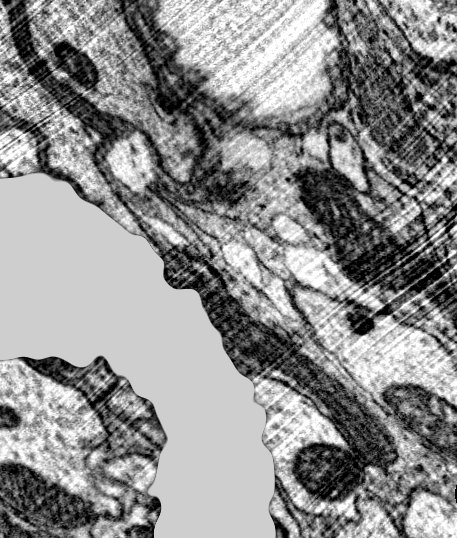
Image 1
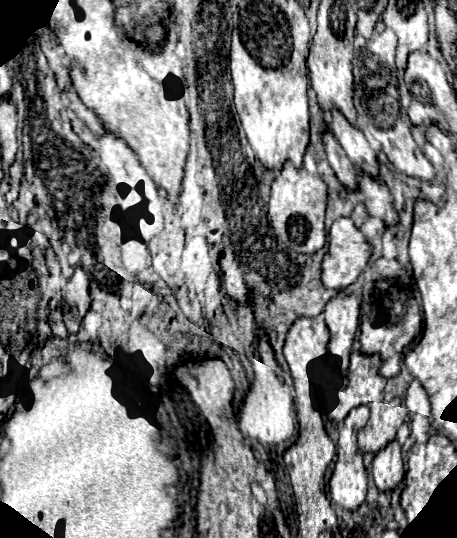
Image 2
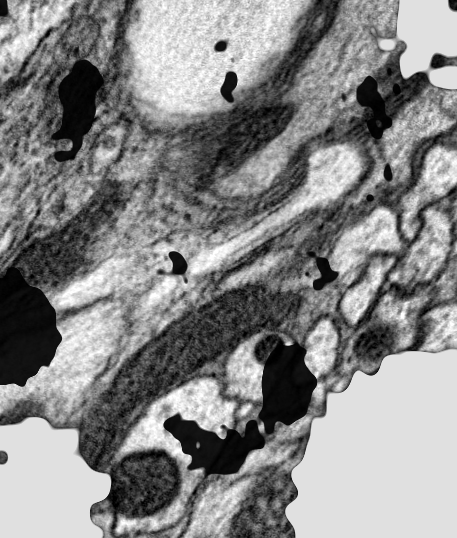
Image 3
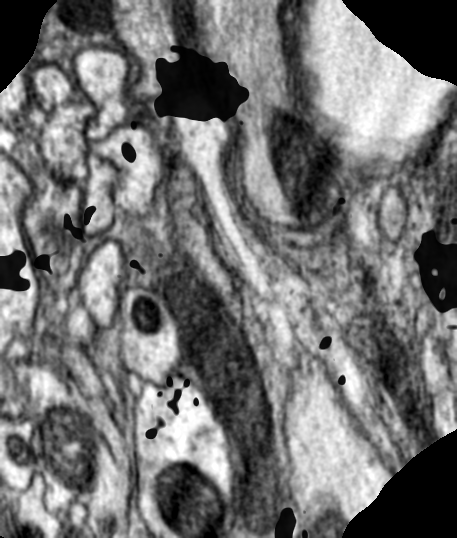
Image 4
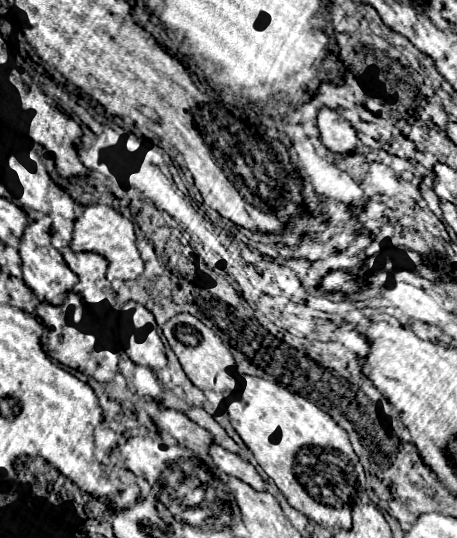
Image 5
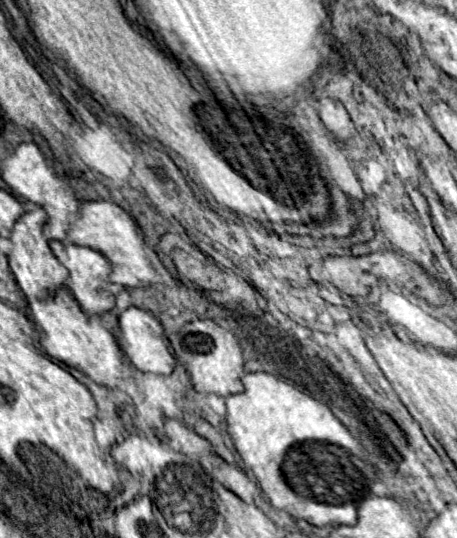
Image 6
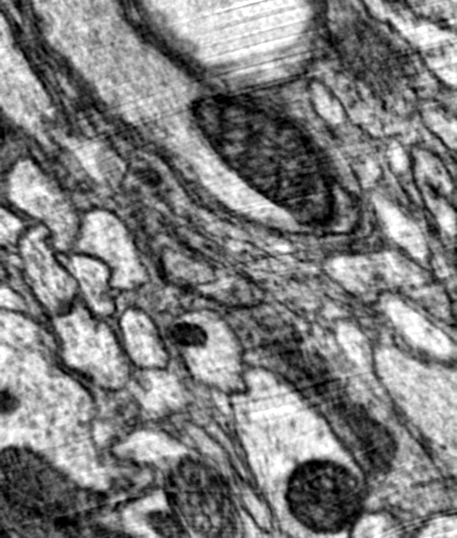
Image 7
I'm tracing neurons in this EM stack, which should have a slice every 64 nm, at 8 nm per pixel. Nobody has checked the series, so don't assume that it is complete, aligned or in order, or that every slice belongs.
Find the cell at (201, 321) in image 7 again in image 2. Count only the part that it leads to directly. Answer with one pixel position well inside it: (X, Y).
(296, 200)

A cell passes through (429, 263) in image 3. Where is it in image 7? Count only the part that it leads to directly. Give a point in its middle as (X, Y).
(54, 287)

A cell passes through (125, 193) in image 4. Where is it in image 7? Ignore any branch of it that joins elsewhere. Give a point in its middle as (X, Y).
(102, 233)

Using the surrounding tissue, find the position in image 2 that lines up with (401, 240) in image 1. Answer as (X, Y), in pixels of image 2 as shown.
(46, 187)

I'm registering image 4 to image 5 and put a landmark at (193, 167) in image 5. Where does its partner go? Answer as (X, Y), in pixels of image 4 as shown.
(252, 164)

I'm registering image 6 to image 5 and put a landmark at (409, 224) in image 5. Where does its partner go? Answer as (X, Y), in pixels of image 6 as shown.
(400, 235)

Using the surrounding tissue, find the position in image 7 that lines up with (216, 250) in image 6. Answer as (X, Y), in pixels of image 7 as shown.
(207, 246)

